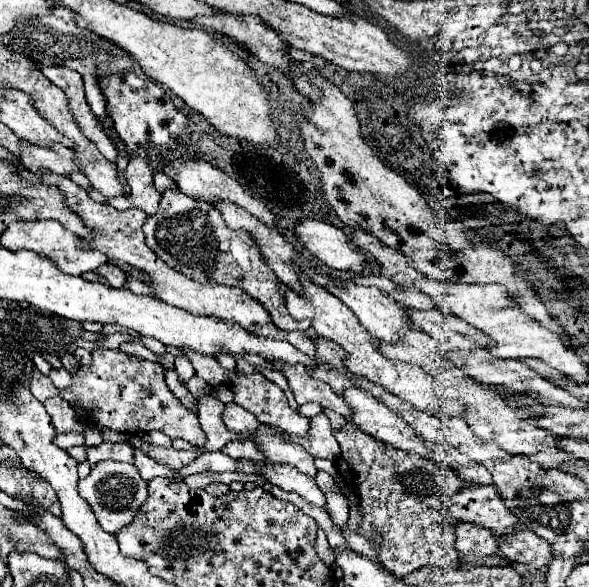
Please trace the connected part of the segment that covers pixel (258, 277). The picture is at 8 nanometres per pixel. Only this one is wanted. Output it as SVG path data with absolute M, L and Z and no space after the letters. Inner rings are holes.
M169 188L163 192L157 214L145 220L143 232L147 246L171 268L199 282L219 282L245 290L267 306L275 326L281 330L307 330L311 326L311 322L297 322L289 316L285 294L279 288L279 278L265 264L261 248L253 242L251 234L247 234L247 230L231 230L225 224L223 214L209 202L193 200L179 188Z

